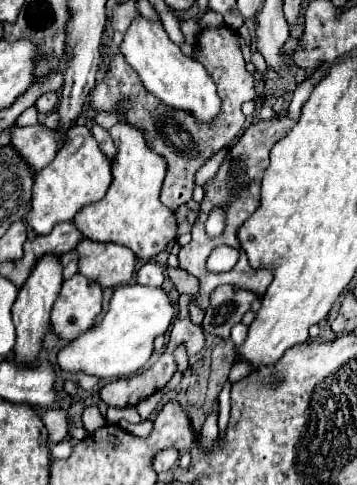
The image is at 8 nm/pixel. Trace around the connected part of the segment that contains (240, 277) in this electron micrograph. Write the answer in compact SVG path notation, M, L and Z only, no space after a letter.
M241 251L241 257L237 261L237 265L233 267L233 271L229 273L215 273L217 279L217 287L223 283L233 283L233 285L241 285L243 289L255 291L259 295L263 295L273 279L273 271L271 269L253 269L245 257L245 253Z

